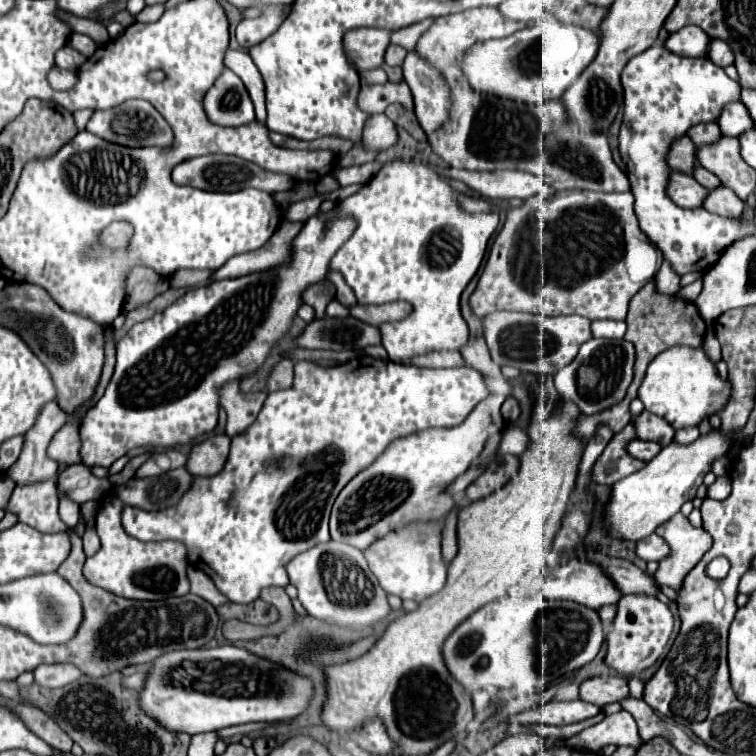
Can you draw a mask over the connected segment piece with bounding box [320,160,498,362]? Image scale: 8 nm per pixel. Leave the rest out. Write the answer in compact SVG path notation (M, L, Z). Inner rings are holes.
M392 160L386 164L386 178L364 184L360 192L340 202L334 212L320 216L351 216L357 222L354 234L336 252L330 262L330 268L342 272L360 304L384 304L396 300L406 300L408 304L412 304L410 316L379 326L381 343L390 360L404 362L428 352L460 350L468 342L468 326L460 314L460 294L482 264L486 244L498 226L496 212L464 212L456 206L454 190L434 170L414 160Z

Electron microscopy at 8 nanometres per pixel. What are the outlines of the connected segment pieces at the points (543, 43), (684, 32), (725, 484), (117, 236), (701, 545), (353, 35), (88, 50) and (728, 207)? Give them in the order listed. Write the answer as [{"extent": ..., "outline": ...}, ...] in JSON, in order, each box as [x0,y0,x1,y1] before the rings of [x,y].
[{"extent":[460,18,598,104],"outline":[[[552,18],[546,24],[530,24],[524,30],[500,40],[476,42],[460,56],[460,68],[472,90],[524,104],[556,100],[592,62],[598,50],[598,36],[582,26],[562,24]]]},{"extent":[664,26,708,56],"outline":[[[684,26],[678,32],[670,34],[664,40],[664,46],[678,54],[678,56],[704,56],[704,50],[708,48],[708,34],[696,26]]]},{"extent":[706,476,730,500],"outline":[[[728,476],[716,478],[716,482],[708,488],[706,496],[712,498],[712,500],[724,500],[724,498],[728,498],[730,496],[730,480],[728,480]]]},{"extent":[100,222,134,250],"outline":[[[112,222],[110,226],[106,226],[100,232],[100,244],[106,246],[106,248],[112,248],[112,250],[128,248],[132,234],[134,234],[132,224],[128,224],[128,222]]]},{"extent":[654,512,712,590],"outline":[[[680,512],[664,522],[664,526],[658,526],[656,534],[668,542],[670,554],[660,560],[654,578],[658,584],[668,584],[678,590],[684,574],[710,550],[712,536],[704,528],[694,528]]]},{"extent":[344,28,390,72],"outline":[[[354,28],[344,34],[344,52],[360,72],[380,68],[390,44],[390,32],[380,28]]]},{"extent":[68,34,96,56],"outline":[[[72,34],[70,40],[68,40],[68,46],[72,46],[74,50],[78,50],[84,56],[92,56],[94,50],[96,50],[94,40],[88,38],[88,36],[84,36],[84,34]]]},{"extent":[702,186,744,218],"outline":[[[718,186],[718,188],[710,190],[702,206],[708,212],[714,212],[720,216],[732,216],[732,218],[740,216],[744,212],[744,202],[740,198],[736,198],[736,194],[726,186]]]}]

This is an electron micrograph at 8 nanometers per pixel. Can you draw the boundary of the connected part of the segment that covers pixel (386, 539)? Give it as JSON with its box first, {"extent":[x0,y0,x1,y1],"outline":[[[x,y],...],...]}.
{"extent":[364,522,446,602],"outline":[[[412,522],[378,538],[364,550],[372,574],[388,594],[396,594],[402,600],[408,598],[420,602],[442,590],[446,582],[446,564],[440,552],[442,528],[442,522]]]}

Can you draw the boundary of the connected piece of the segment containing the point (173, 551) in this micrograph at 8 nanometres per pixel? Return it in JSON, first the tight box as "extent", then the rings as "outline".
{"extent":[84,496,188,600],"outline":[[[108,496],[104,506],[98,512],[98,536],[102,542],[102,548],[86,560],[84,564],[84,576],[116,594],[128,600],[164,600],[170,596],[184,596],[188,594],[188,578],[186,578],[186,550],[180,546],[180,542],[140,542],[132,536],[128,536],[120,522],[122,502],[116,496]]]}

